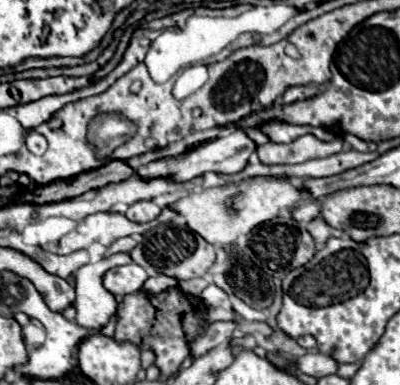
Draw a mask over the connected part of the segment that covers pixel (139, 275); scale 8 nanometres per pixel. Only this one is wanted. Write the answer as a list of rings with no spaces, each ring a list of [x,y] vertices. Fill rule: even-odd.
[[[129,263],[129,265],[123,265],[123,267],[117,267],[117,269],[111,269],[105,273],[105,287],[113,293],[113,295],[131,295],[131,293],[137,293],[143,283],[147,281],[147,273],[143,267],[135,265],[135,263]]]

